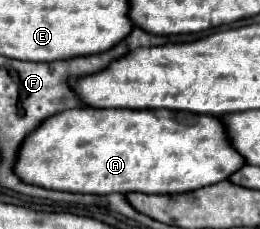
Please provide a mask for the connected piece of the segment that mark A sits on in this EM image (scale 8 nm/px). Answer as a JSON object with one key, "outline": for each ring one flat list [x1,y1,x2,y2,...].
{"outline":[[76,108,60,112,44,120,36,132,30,132,22,152,18,152,18,176,26,184,42,186,60,192,82,192,82,194,182,194,202,186,222,182,244,164,242,156,228,144,226,130,216,116,190,114,190,124,186,114,172,110,94,110]]}

